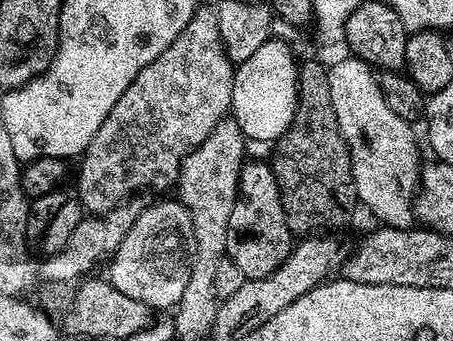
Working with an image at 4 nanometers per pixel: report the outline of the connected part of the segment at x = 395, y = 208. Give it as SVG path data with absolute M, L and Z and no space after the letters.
M347 55L341 61L327 66L330 83L331 102L338 119L338 127L345 143L349 147L350 163L353 167L353 179L356 184L356 196L359 204L369 209L377 217L381 226L389 229L411 229L417 220L415 211L416 194L420 188L420 145L416 142L413 126L402 115L394 115L386 99L382 96L379 76L373 66L355 55Z

